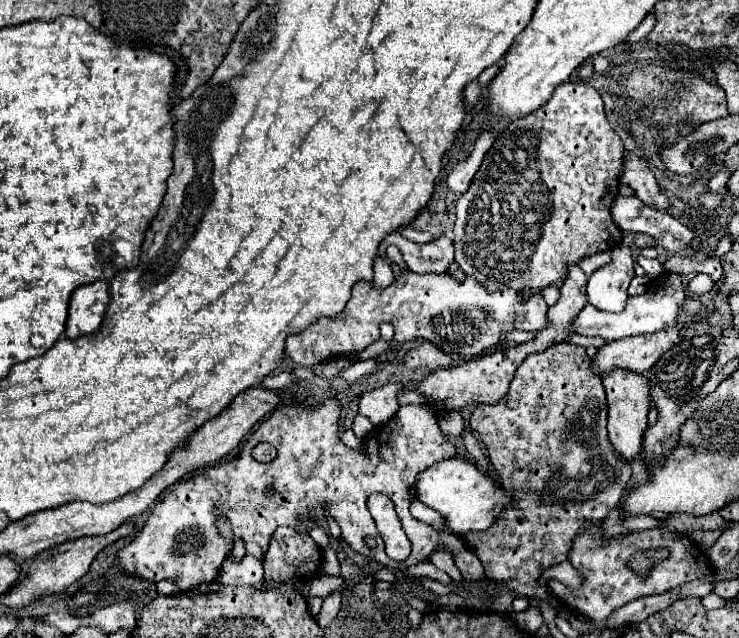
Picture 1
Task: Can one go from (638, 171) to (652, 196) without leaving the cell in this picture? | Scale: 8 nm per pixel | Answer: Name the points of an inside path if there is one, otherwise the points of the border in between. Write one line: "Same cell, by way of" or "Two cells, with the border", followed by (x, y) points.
Same cell, by way of (649, 182)

